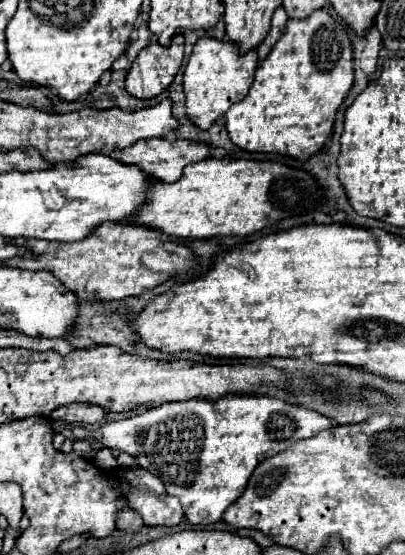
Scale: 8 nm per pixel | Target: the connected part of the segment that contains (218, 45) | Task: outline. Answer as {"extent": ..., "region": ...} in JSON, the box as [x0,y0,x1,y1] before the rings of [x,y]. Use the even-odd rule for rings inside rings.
{"extent":[184,38,258,130],"region":[[[200,38],[194,44],[192,56],[184,70],[184,94],[186,94],[186,112],[190,120],[208,130],[232,104],[240,102],[254,80],[254,70],[258,66],[256,50],[246,54],[240,52],[240,46],[230,40]]]}

